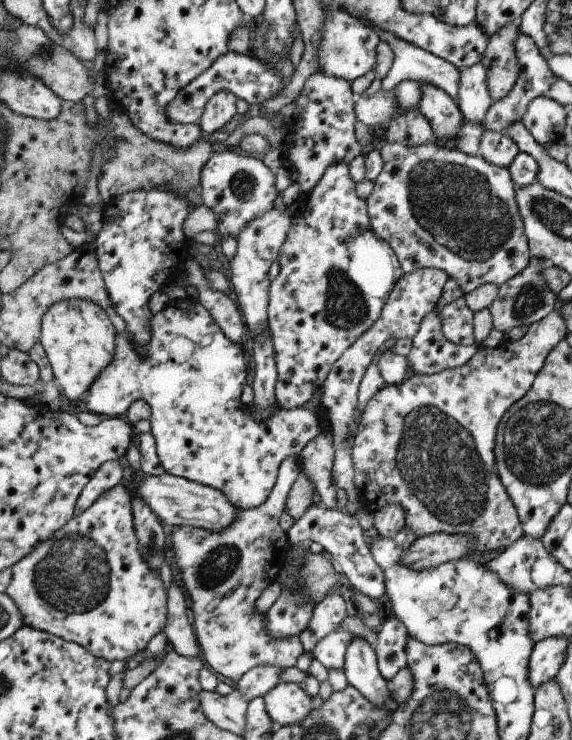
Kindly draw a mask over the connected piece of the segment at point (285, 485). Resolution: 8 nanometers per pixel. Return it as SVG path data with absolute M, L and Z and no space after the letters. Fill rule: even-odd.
M289 456L279 464L274 486L265 503L253 509L239 509L237 518L225 530L199 531L179 526L167 536L173 571L187 592L196 645L208 668L213 668L223 678L237 682L254 667L293 667L302 653L297 637L271 640L265 634L265 614L253 611L256 599L277 580L287 560L290 546L286 532L277 524L285 511L287 490L300 473L298 459Z

